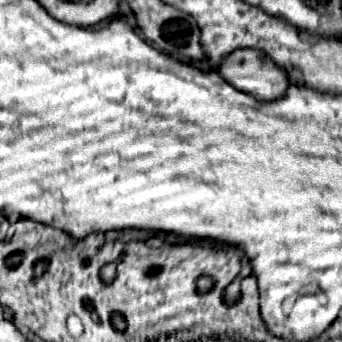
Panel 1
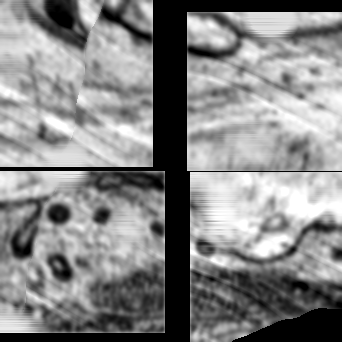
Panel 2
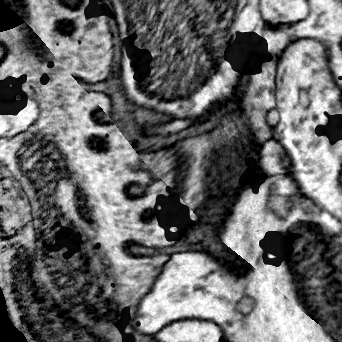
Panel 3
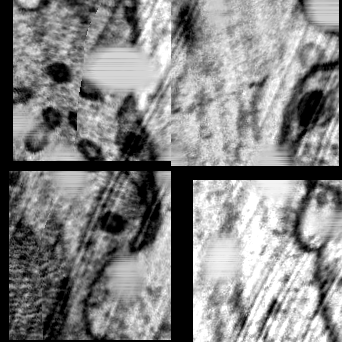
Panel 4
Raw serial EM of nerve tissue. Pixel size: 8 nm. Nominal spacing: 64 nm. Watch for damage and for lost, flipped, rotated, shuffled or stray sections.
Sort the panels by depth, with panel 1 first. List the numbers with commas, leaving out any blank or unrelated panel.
1, 2, 4, 3

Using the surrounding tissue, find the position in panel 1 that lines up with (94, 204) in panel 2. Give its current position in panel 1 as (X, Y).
(138, 264)

